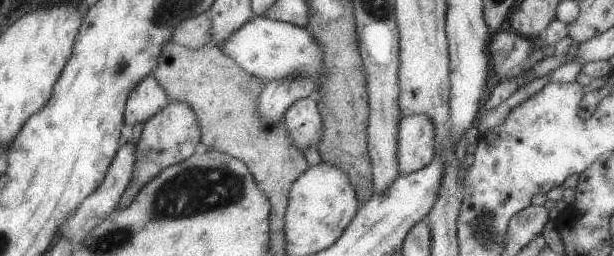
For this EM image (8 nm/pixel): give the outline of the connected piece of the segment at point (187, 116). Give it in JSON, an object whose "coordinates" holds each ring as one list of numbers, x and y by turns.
{"coordinates":[[168,99,166,106,160,112,143,123,141,135,136,143,134,172,132,172,132,178,130,178,128,186,120,196,119,206,128,206,138,190,161,170,188,158,198,142,200,142,200,131,194,110,186,102,172,102]]}

